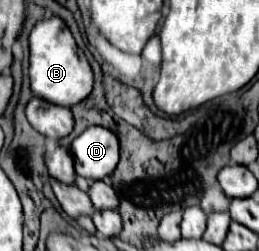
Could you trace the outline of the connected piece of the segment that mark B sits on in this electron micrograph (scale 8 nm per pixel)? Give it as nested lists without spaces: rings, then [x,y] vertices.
[[[58,16],[42,18],[34,24],[30,36],[30,90],[58,106],[74,106],[92,90],[92,70],[84,52],[76,46],[66,22]]]

